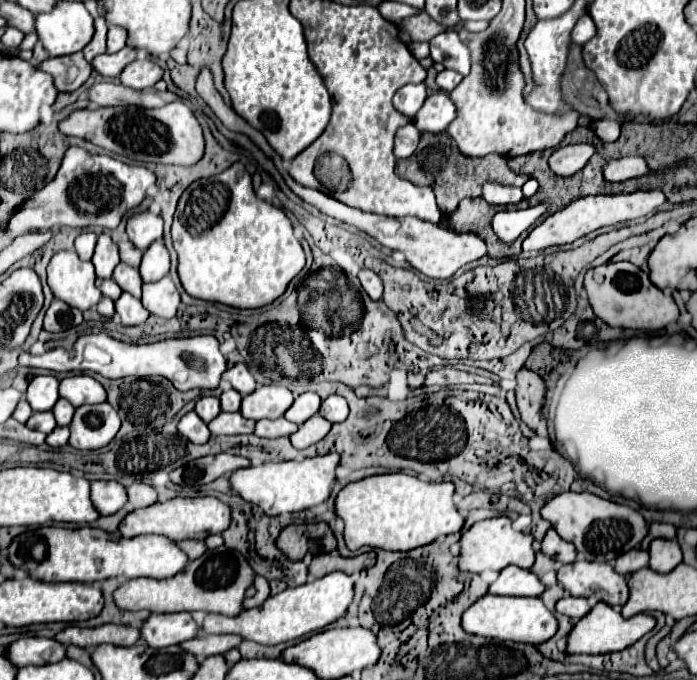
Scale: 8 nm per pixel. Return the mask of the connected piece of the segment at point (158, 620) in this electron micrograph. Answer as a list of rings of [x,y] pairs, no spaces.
[[[152,613],[140,627],[140,639],[144,639],[146,645],[154,649],[162,649],[192,639],[196,631],[198,625],[190,613],[168,613],[168,615]]]

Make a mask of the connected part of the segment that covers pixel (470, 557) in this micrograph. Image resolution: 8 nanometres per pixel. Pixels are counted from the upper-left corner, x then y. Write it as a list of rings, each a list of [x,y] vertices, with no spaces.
[[[492,517],[474,523],[468,531],[460,537],[460,555],[458,555],[458,569],[470,573],[482,571],[500,571],[506,565],[518,565],[522,569],[530,569],[534,563],[534,537],[528,533],[520,533],[512,529],[512,521],[508,517]]]

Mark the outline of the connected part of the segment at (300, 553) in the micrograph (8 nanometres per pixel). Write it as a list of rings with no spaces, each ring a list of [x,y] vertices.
[[[326,523],[288,525],[276,539],[276,547],[292,561],[304,559],[308,551],[330,553],[336,549],[336,539]]]

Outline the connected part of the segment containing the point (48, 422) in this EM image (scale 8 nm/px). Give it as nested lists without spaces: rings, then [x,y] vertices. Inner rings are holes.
[[[44,411],[44,413],[32,413],[32,417],[26,421],[26,425],[30,429],[36,429],[36,431],[42,431],[48,435],[56,427],[56,421],[54,421],[52,411]]]

